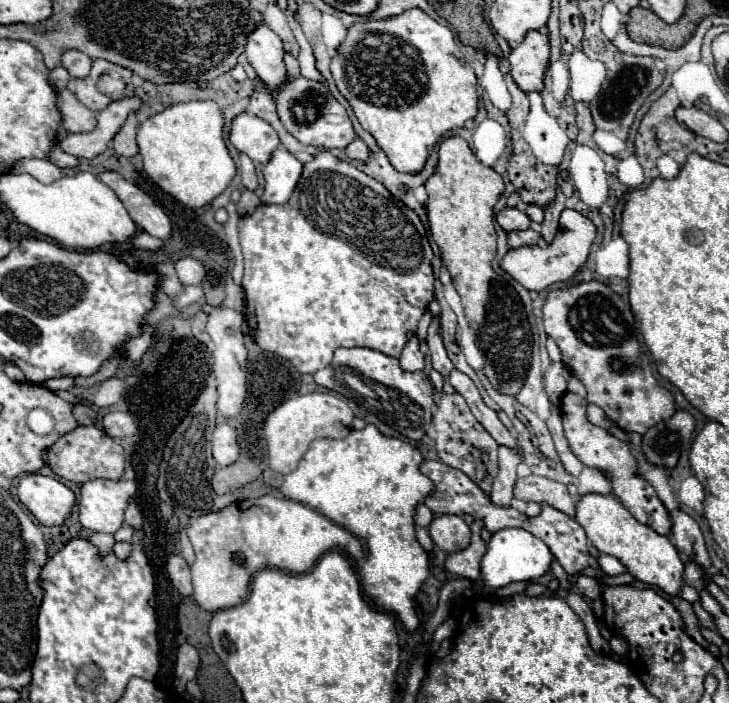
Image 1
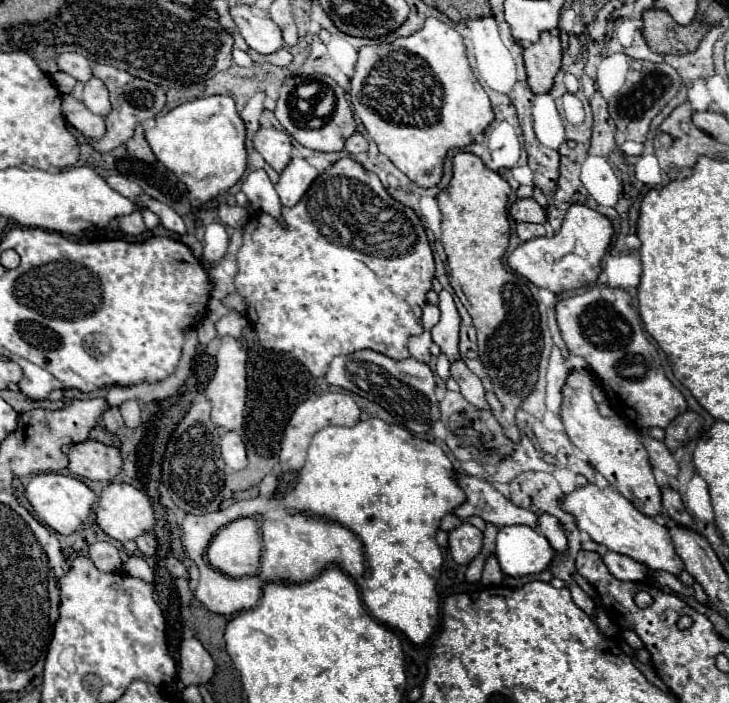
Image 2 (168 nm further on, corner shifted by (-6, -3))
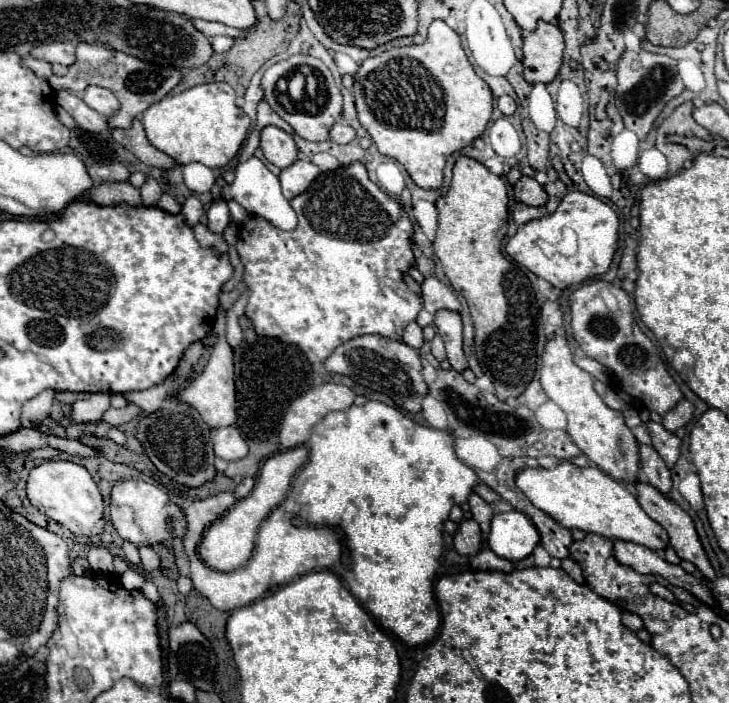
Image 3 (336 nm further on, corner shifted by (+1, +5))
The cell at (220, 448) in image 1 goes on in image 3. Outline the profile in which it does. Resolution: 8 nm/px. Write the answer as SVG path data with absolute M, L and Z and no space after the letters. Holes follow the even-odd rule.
M233 426L217 428L213 434L213 446L215 446L215 454L227 462L241 460L247 456L247 444Z

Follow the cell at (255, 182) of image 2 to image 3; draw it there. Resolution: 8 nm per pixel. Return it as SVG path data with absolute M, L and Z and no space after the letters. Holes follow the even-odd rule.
M255 156L241 162L235 168L235 180L233 180L231 186L223 188L223 196L225 196L225 200L237 200L247 212L269 220L273 226L277 226L281 230L293 230L297 226L297 216L295 216L293 208L289 206L289 202L281 194L279 178L275 174L271 174L267 170L267 166Z

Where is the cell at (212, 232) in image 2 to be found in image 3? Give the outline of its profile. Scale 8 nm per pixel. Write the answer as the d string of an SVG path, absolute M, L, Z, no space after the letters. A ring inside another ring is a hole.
M213 202L213 206L207 210L207 228L213 234L223 234L223 230L229 224L229 210L225 202Z

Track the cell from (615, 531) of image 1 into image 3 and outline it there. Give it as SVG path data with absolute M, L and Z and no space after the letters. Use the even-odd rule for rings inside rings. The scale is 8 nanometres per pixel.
M561 462L553 470L525 468L517 474L515 482L523 490L523 494L533 502L533 506L553 516L565 528L577 528L611 540L643 544L645 548L651 548L655 552L665 550L669 544L667 532L645 514L635 494L627 486L615 482L597 466L577 468L571 462Z

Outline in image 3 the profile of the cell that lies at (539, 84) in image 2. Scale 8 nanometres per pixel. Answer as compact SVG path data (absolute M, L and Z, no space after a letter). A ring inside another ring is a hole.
M539 20L537 30L523 40L523 76L529 84L551 82L561 66L563 34L555 24Z

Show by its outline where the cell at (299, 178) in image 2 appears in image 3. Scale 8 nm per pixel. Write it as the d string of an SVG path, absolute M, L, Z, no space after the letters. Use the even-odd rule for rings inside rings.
M295 160L291 166L283 168L281 174L279 174L279 180L281 180L281 190L283 190L283 196L287 200L295 198L297 194L301 194L317 176L319 176L319 168L315 164L311 164L309 160Z

